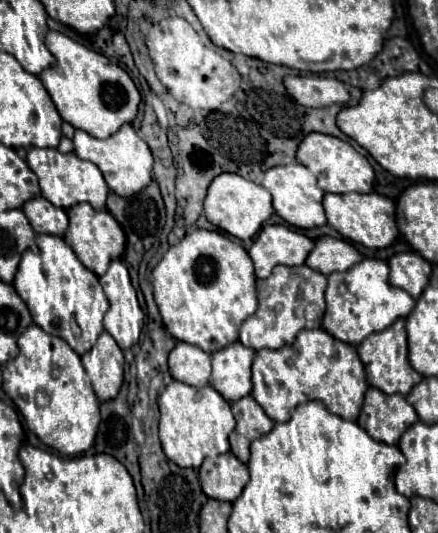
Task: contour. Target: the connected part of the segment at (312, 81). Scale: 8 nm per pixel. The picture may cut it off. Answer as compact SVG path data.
M287 75L283 79L287 93L305 107L327 107L347 103L349 93L341 81L319 75Z

